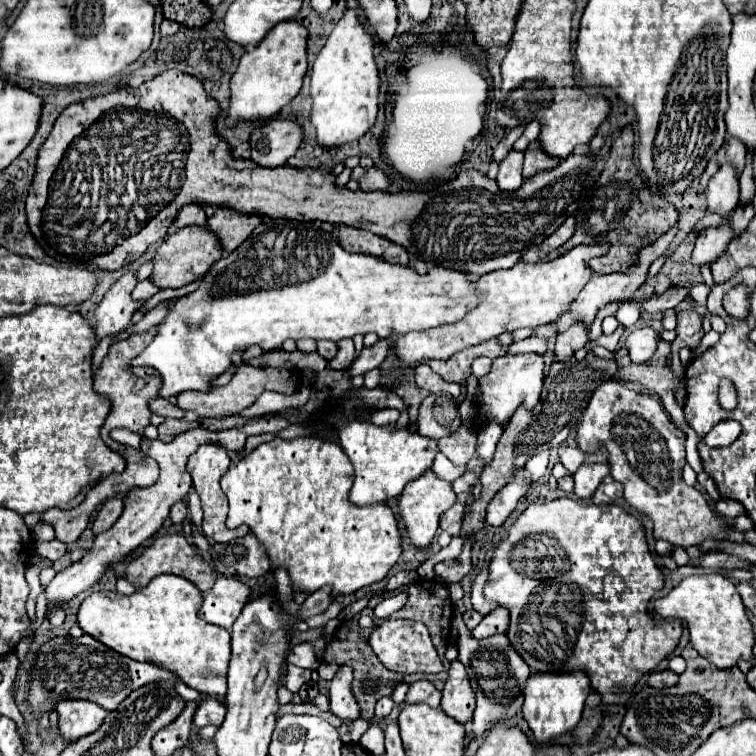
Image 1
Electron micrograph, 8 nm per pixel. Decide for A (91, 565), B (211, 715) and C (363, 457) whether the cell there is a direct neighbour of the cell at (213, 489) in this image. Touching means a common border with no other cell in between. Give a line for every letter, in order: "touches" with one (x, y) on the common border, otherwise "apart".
A: touches (195, 451)
B: apart
C: apart

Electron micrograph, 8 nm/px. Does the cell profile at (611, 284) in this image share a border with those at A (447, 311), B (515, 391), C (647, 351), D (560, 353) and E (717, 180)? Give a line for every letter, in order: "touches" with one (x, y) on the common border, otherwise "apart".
A: apart
B: apart
C: apart
D: touches (583, 323)
E: apart

